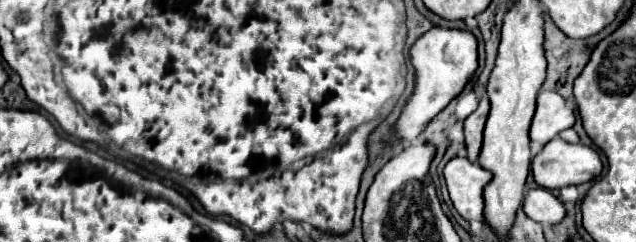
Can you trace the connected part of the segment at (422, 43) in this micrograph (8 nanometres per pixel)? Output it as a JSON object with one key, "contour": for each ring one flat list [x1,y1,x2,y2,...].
{"contour":[[433,27,411,45,409,59,415,67,415,87,413,87,413,95,403,105,403,111,391,131,393,139,397,141,415,139,423,131,423,127,439,111,443,111,455,95,461,93,465,83,477,69,477,39,469,31]]}

